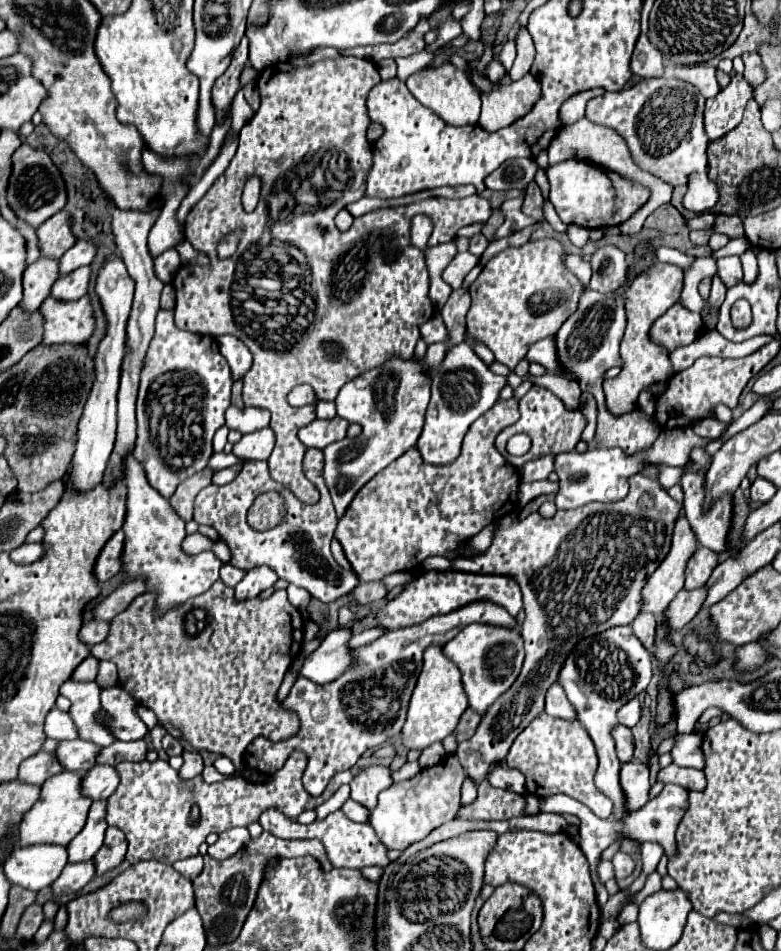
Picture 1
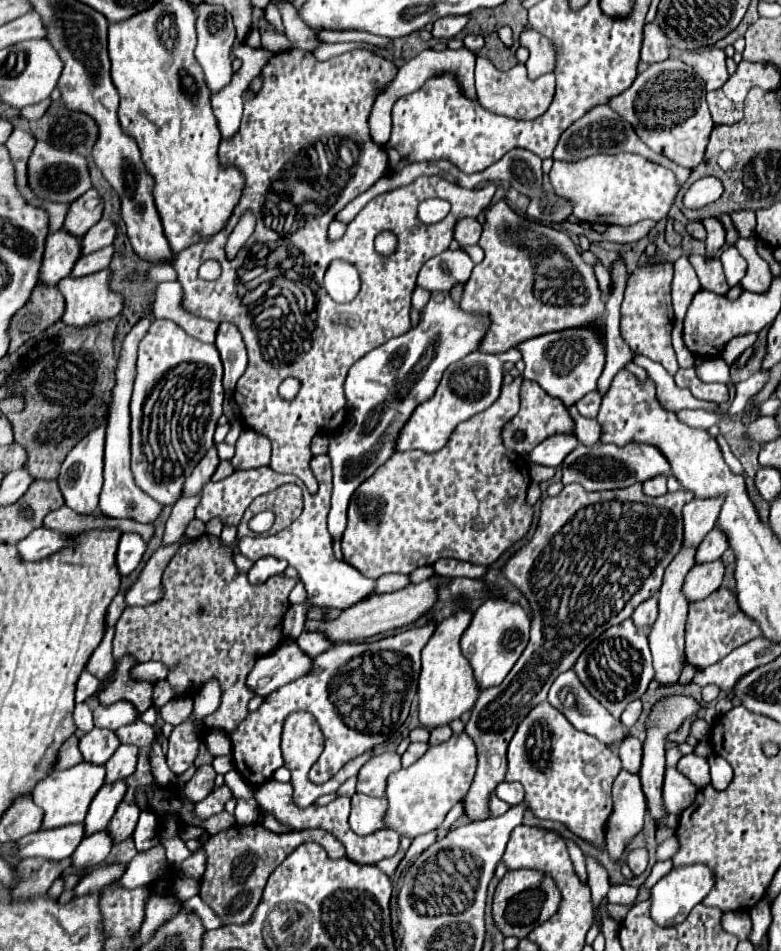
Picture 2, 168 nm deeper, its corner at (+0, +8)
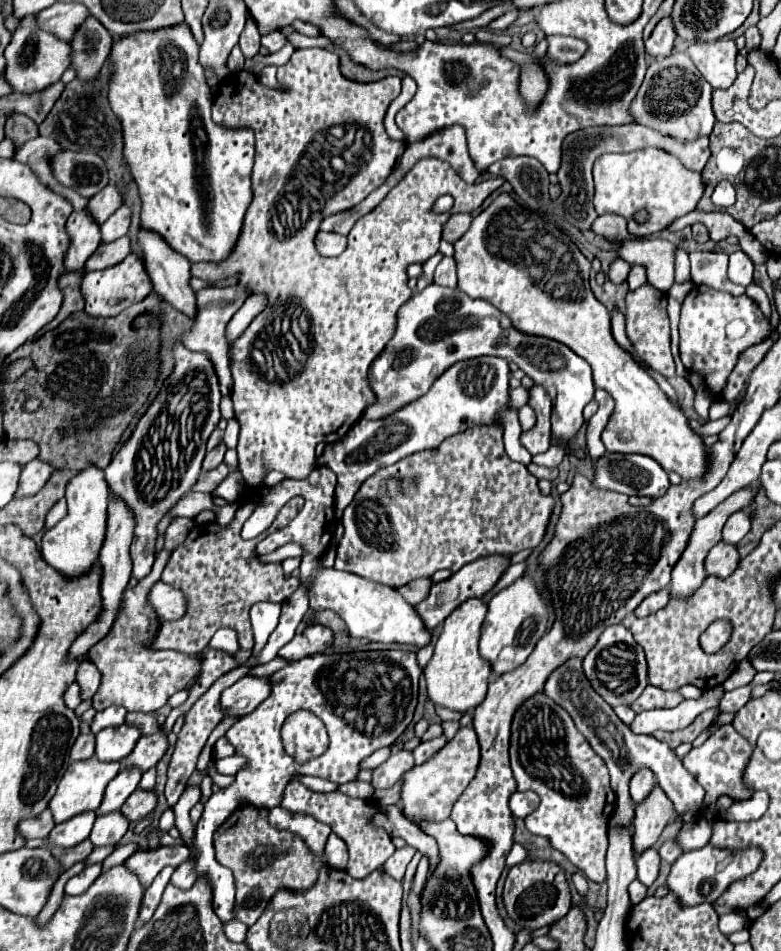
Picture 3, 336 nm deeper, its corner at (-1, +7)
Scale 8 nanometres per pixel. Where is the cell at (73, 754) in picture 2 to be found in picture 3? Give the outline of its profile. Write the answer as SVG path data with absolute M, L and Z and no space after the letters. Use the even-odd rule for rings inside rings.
M93 733L79 735L73 749L71 749L71 759L73 761L89 759L89 757L93 757L93 751L95 751L95 735Z

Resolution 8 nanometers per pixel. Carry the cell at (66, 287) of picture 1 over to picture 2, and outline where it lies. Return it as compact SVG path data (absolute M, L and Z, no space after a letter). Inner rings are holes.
M110 244L106 248L100 248L92 254L80 256L80 260L76 262L76 266L72 270L72 276L86 276L86 274L94 274L98 270L108 268L108 264L112 260L112 254L114 254L114 244Z

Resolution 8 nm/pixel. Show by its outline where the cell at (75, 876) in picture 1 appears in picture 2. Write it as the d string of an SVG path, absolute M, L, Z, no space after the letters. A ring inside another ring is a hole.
M106 830L86 836L80 842L80 846L76 848L76 852L72 854L74 870L90 870L90 868L102 864L106 860L106 856L110 854L112 846L114 846L112 838Z

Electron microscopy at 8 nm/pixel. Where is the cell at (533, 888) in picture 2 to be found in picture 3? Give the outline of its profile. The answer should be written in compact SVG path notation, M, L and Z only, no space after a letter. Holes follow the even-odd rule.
M523 861L511 867L507 875L505 889L503 889L503 903L505 903L507 915L517 925L521 925L523 929L539 929L567 915L567 911L571 909L571 891L569 891L565 873L557 863Z

